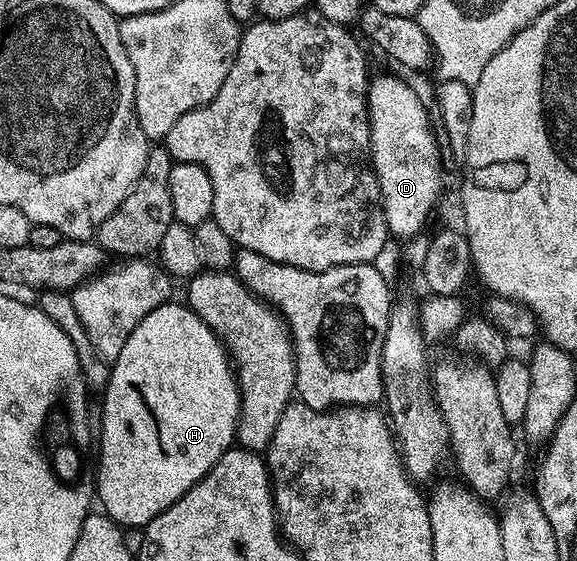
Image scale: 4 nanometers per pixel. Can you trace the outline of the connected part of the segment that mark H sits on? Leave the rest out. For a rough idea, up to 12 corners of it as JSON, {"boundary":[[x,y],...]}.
{"boundary":[[189,305],[112,363],[96,501],[172,507],[236,441],[242,395]]}

